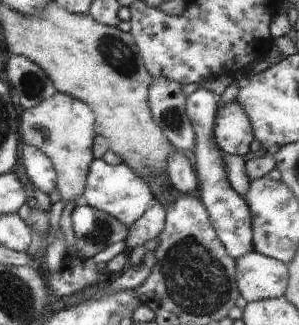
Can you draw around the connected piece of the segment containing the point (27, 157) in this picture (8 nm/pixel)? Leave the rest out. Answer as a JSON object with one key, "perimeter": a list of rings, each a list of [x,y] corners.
{"perimeter":[[[25,143],[22,147],[24,172],[32,183],[48,195],[57,188],[57,173],[48,156],[37,147]]]}

